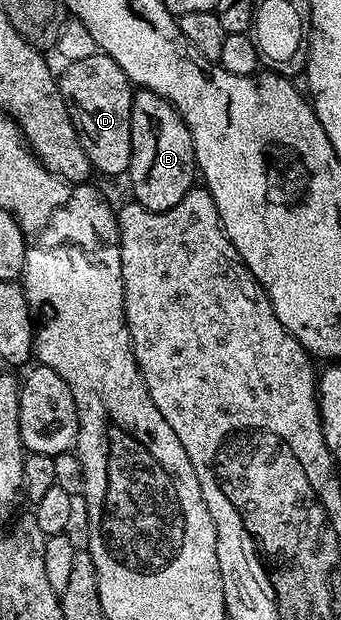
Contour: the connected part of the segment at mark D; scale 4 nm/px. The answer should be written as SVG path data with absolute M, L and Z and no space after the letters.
M98 52L84 59L68 61L57 78L57 89L63 100L66 115L71 119L77 145L89 156L92 167L103 174L126 175L131 169L131 100L133 83L108 54Z

